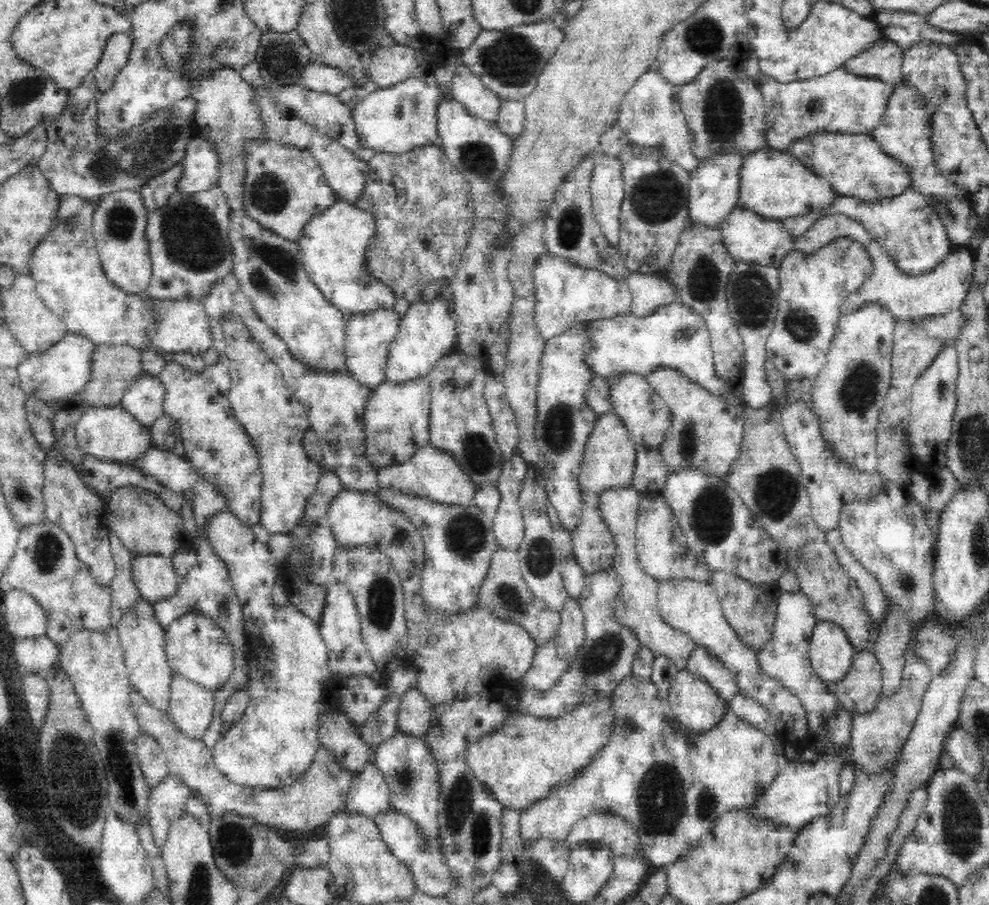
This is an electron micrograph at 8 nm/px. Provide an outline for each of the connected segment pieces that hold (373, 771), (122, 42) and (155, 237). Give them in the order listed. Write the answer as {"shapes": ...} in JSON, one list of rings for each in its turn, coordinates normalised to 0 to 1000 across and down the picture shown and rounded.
{"shapes":[[[[371,841],[366,849],[356,851],[347,888],[351,902],[364,899],[373,903],[392,892],[392,866],[384,849]]],[[[129,30],[113,34],[108,41],[94,75],[100,98],[110,94],[113,85],[126,72],[134,49],[134,38]]],[[[220,201],[213,207],[198,212],[175,212],[168,225],[149,235],[144,261],[148,282],[152,292],[152,307],[146,326],[158,329],[182,329],[192,326],[202,331],[201,325],[216,307],[235,302],[235,287],[233,287],[233,271],[230,259],[230,234],[233,232],[233,220]]]]}

